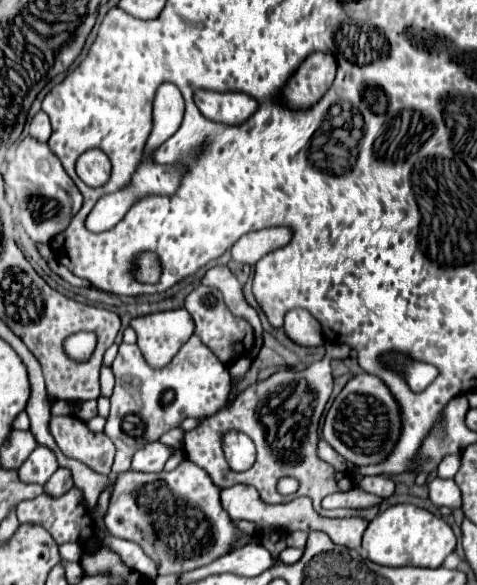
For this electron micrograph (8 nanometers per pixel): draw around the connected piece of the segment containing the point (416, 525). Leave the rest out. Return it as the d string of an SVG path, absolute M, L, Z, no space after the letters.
M392 505L386 511L378 513L366 527L362 549L366 557L374 563L386 567L440 567L446 555L450 555L456 547L456 537L450 525L442 519L432 515L430 511L416 507L416 505Z

